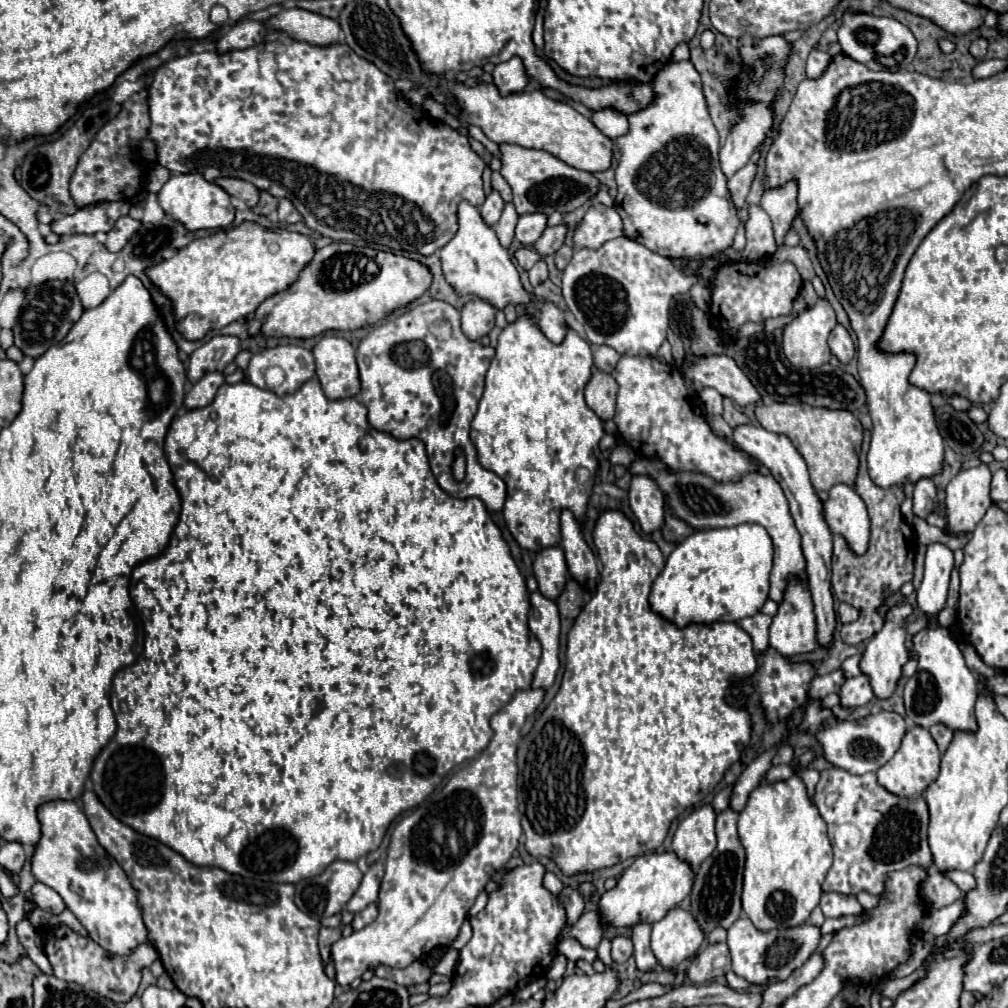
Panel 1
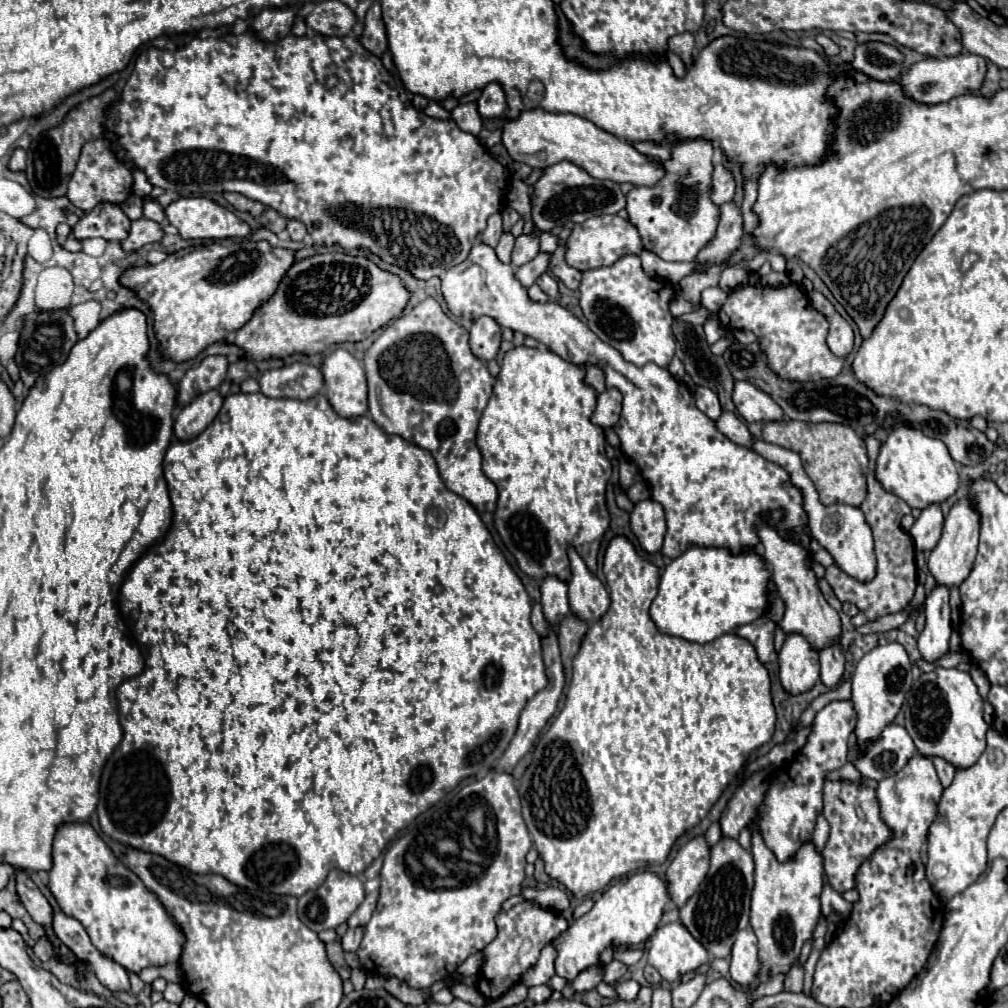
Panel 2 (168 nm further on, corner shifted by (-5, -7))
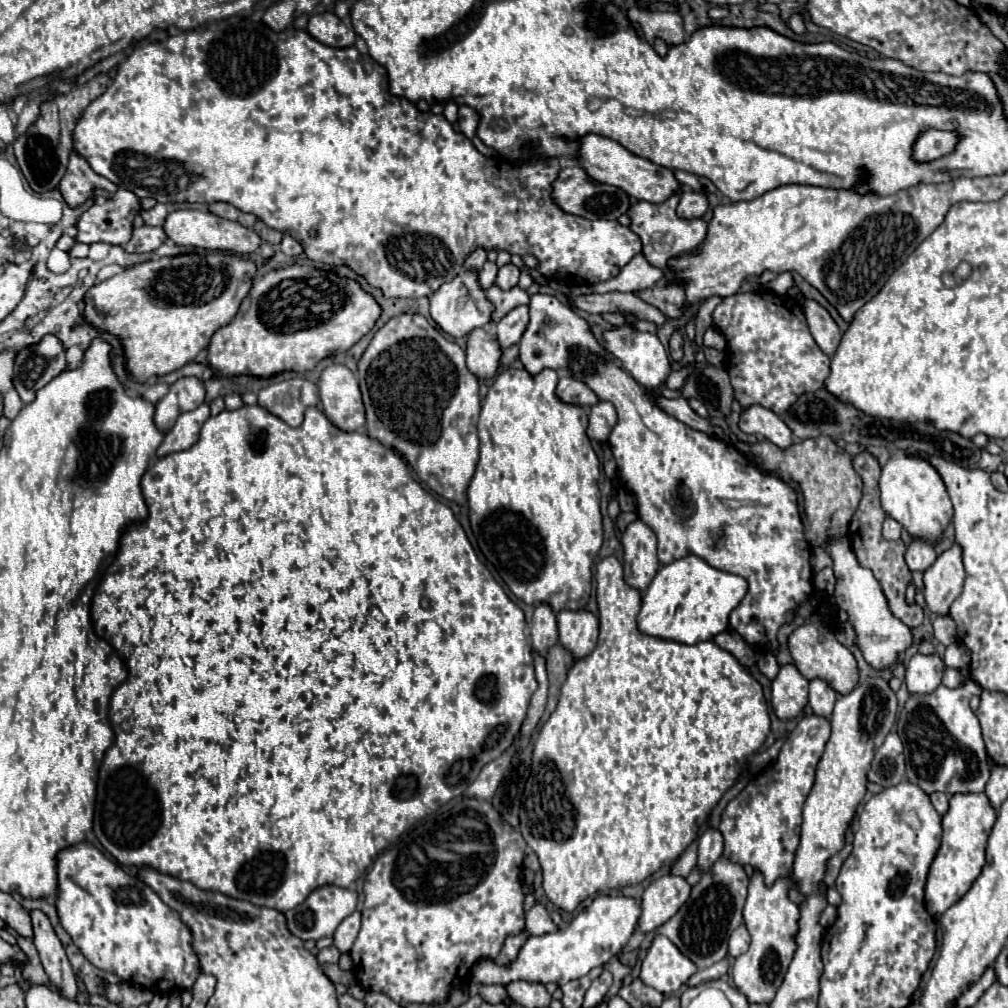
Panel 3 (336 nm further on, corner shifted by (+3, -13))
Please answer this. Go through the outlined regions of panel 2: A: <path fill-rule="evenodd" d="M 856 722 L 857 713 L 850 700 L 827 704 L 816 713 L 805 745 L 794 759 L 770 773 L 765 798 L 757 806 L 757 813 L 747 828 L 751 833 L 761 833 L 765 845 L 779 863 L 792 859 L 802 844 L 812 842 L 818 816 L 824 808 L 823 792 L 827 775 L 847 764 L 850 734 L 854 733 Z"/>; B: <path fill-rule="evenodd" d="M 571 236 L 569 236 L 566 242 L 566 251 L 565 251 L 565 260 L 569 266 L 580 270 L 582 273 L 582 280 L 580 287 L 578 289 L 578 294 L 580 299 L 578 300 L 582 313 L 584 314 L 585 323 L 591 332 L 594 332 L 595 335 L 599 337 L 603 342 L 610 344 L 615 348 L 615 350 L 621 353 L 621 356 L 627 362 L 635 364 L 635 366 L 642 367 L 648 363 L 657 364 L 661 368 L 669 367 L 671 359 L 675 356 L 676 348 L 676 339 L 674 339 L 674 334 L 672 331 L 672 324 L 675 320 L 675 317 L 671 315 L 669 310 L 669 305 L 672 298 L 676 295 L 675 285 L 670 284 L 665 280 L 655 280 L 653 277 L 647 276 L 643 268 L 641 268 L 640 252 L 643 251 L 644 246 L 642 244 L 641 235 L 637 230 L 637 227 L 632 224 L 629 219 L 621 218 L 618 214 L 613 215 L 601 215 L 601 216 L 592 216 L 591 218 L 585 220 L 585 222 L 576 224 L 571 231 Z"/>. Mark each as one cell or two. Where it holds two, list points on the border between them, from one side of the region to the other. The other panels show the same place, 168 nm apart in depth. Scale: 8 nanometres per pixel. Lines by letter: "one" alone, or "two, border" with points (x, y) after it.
A: one
B: two, border (639, 255), (623, 255), (611, 265), (589, 268), (582, 273)

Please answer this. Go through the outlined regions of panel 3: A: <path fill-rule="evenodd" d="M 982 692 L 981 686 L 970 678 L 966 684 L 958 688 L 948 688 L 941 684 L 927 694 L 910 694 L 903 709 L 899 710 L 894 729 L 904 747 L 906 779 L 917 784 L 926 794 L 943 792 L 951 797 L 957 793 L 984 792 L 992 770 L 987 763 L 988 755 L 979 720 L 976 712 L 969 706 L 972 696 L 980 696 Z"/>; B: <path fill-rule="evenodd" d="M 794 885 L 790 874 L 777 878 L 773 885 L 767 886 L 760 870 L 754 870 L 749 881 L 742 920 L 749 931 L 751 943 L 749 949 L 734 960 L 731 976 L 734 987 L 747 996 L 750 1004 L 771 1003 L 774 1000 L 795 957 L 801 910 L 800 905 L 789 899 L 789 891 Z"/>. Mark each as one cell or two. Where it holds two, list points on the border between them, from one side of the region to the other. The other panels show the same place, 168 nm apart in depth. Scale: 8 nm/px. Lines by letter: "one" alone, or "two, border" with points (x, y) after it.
A: one
B: one

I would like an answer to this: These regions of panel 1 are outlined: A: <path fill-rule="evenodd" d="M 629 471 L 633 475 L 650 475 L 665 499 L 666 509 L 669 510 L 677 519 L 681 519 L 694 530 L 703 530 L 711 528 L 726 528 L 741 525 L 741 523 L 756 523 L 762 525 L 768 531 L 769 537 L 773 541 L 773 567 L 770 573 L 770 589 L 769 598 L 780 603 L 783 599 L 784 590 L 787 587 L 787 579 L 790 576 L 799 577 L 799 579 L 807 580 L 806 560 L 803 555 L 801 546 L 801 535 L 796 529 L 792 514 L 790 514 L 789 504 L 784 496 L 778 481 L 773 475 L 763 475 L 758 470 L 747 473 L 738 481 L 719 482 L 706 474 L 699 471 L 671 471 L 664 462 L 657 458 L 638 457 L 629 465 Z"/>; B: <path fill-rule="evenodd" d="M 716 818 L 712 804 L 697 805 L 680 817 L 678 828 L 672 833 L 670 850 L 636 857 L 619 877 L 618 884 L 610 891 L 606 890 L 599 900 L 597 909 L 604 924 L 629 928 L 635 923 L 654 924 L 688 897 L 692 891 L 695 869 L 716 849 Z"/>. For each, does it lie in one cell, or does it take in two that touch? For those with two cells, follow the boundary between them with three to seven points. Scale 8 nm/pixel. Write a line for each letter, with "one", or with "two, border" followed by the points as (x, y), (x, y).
A: one
B: two, border (670, 848), (682, 858), (694, 869)

